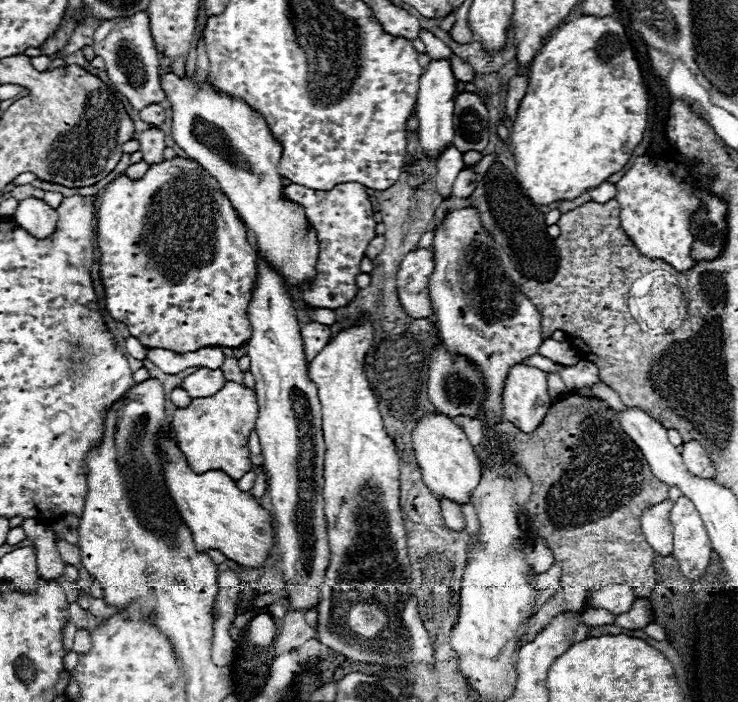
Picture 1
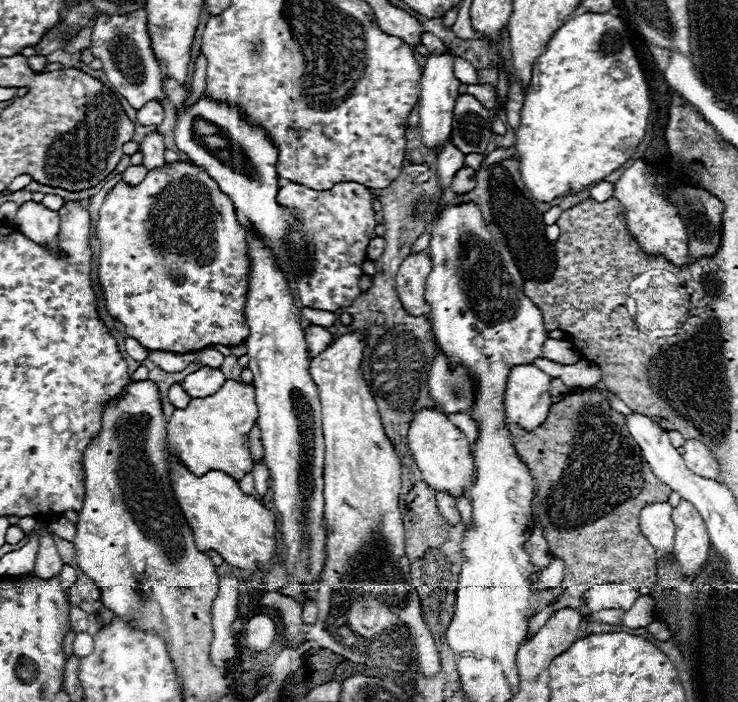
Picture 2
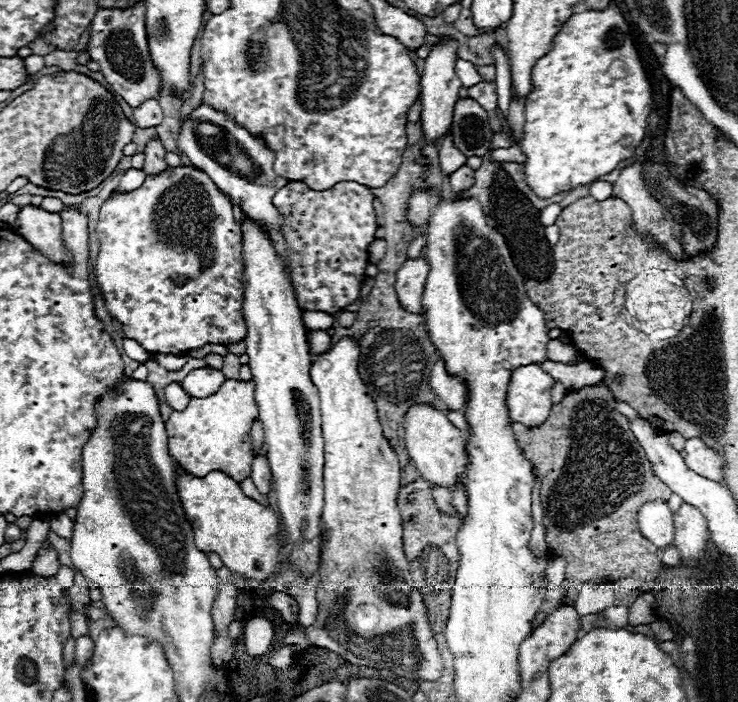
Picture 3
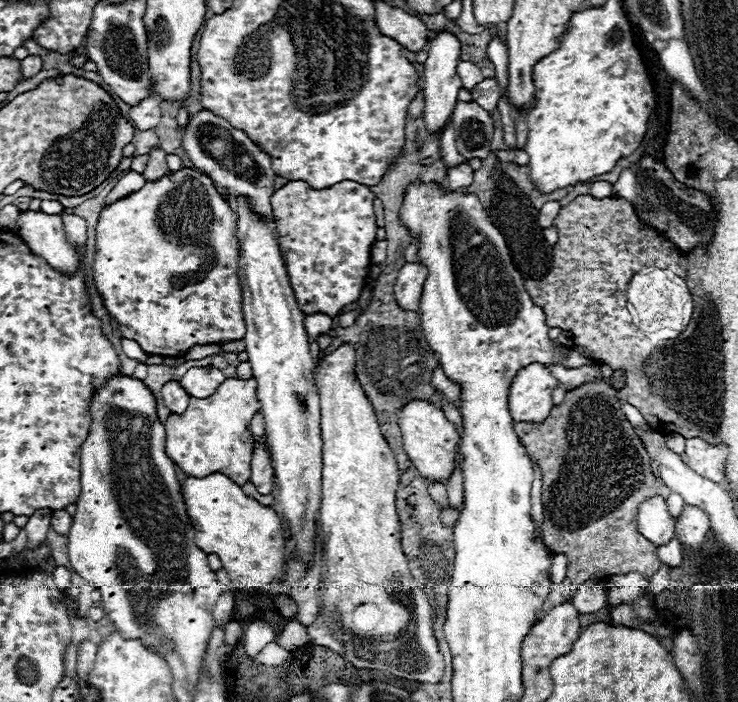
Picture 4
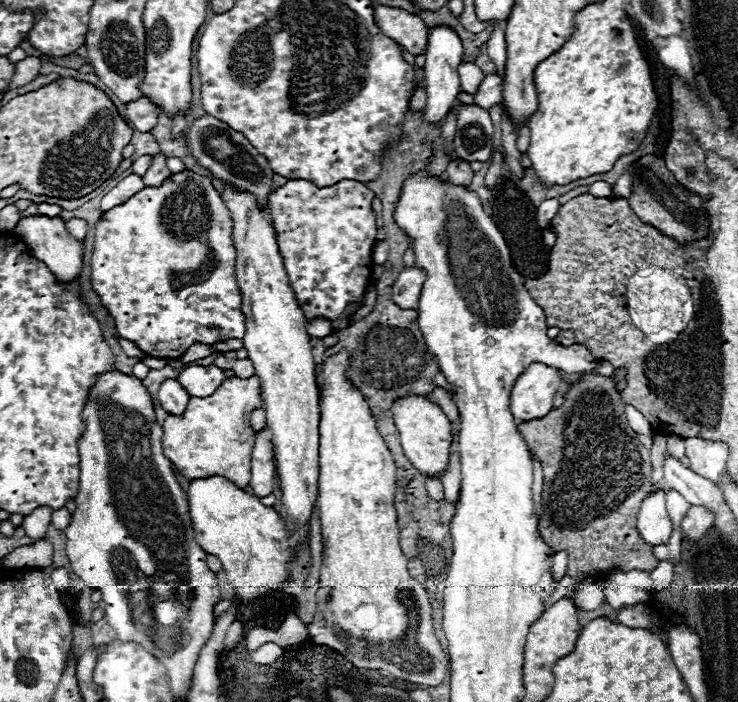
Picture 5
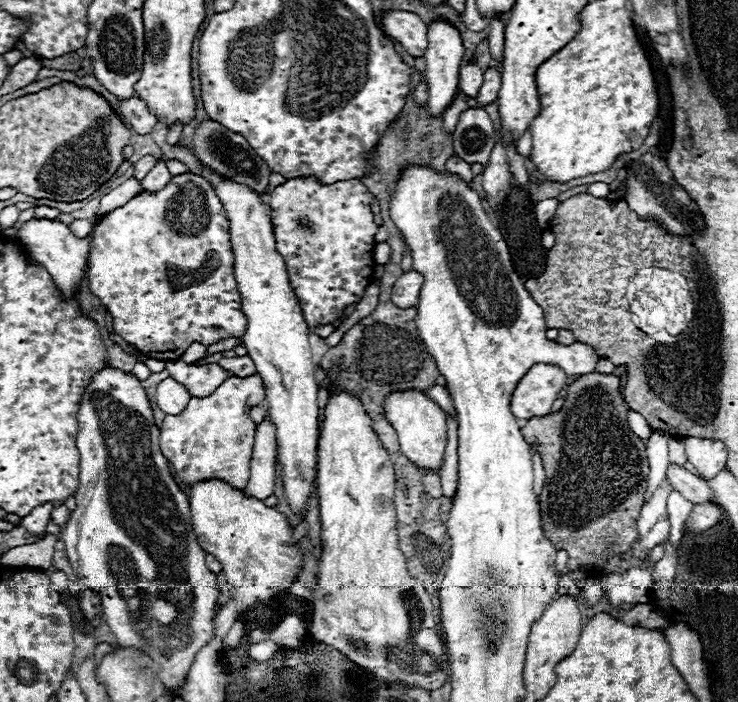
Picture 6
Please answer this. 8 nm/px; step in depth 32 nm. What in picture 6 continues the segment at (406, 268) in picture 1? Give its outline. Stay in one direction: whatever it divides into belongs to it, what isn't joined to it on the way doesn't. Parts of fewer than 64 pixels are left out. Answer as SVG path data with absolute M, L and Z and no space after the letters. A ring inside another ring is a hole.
M414 270L402 274L396 280L394 288L392 288L392 298L390 300L398 308L414 308L416 302L418 302L418 294L420 294L422 282L424 282L424 278L418 272L414 272Z

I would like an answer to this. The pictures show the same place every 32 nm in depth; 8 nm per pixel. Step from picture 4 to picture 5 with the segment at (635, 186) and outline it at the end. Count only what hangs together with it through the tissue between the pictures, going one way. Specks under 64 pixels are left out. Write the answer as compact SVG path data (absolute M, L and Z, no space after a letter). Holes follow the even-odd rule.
M630 174L620 176L620 180L616 182L612 194L614 194L614 196L620 196L620 198L628 198L628 196L630 196L630 184L632 184L632 176L630 176Z

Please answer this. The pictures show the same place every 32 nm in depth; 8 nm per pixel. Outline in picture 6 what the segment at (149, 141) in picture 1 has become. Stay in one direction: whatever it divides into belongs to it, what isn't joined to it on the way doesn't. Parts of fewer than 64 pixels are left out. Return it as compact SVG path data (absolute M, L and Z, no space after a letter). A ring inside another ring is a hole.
M158 160L158 164L146 174L146 178L142 180L142 190L144 192L160 192L168 182L172 180L172 174L168 172L166 164L162 160Z

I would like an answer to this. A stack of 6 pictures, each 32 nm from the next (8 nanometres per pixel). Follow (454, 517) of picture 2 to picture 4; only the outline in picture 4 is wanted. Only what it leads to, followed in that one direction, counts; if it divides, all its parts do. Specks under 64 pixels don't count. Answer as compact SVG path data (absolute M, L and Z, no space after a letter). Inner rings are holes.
M428 482L428 492L430 496L438 502L438 504L448 504L448 496L446 496L446 488L442 482Z

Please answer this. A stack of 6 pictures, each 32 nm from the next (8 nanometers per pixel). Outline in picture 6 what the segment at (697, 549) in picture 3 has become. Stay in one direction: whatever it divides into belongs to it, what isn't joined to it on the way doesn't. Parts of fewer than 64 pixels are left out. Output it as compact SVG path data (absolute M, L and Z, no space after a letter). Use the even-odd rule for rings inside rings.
M696 504L690 518L686 520L686 530L692 530L692 532L702 532L702 530L708 530L712 526L718 524L718 518L720 518L720 510L716 506L708 506L708 504Z

